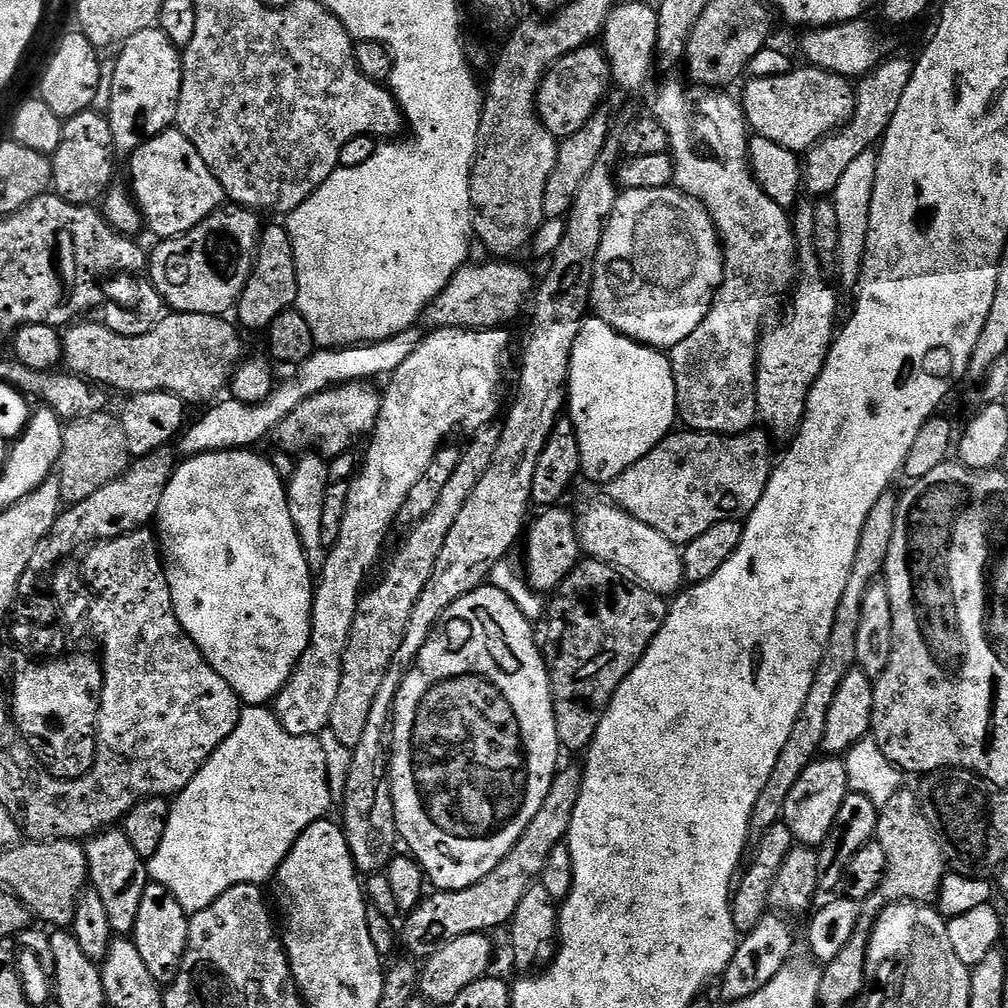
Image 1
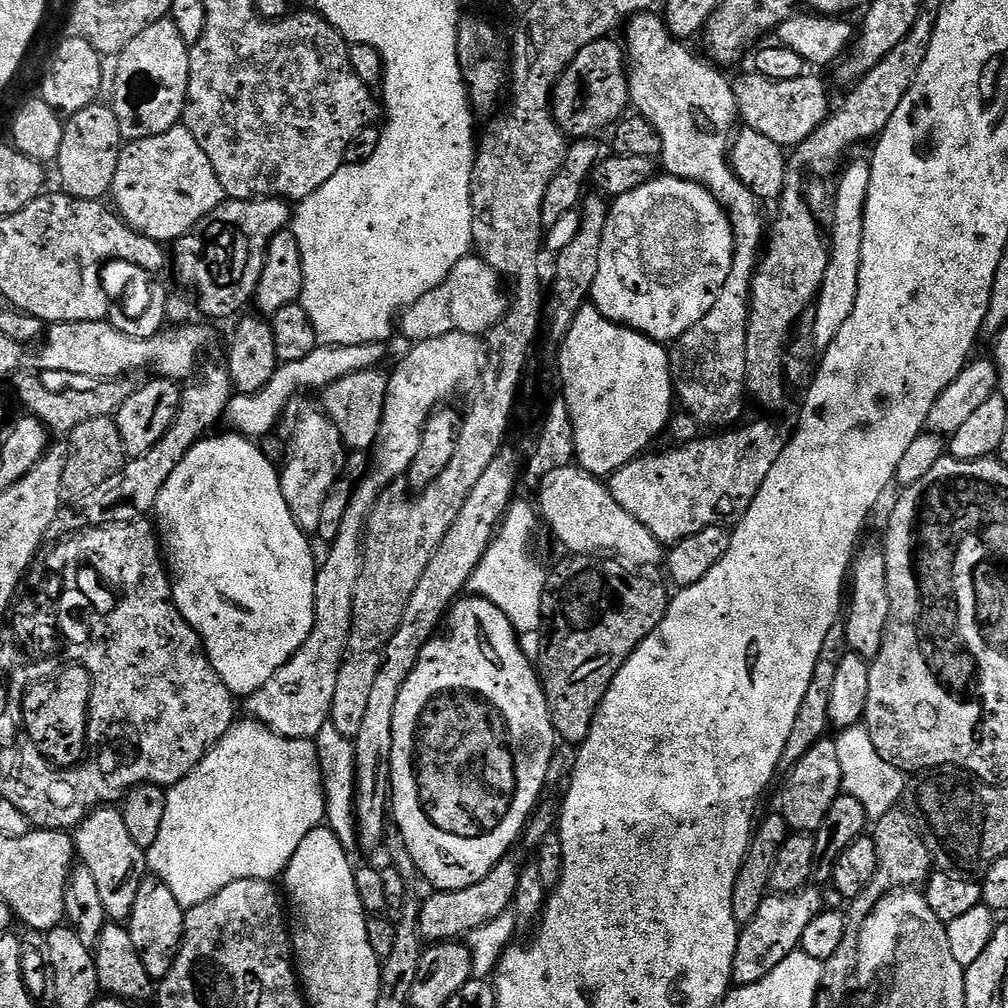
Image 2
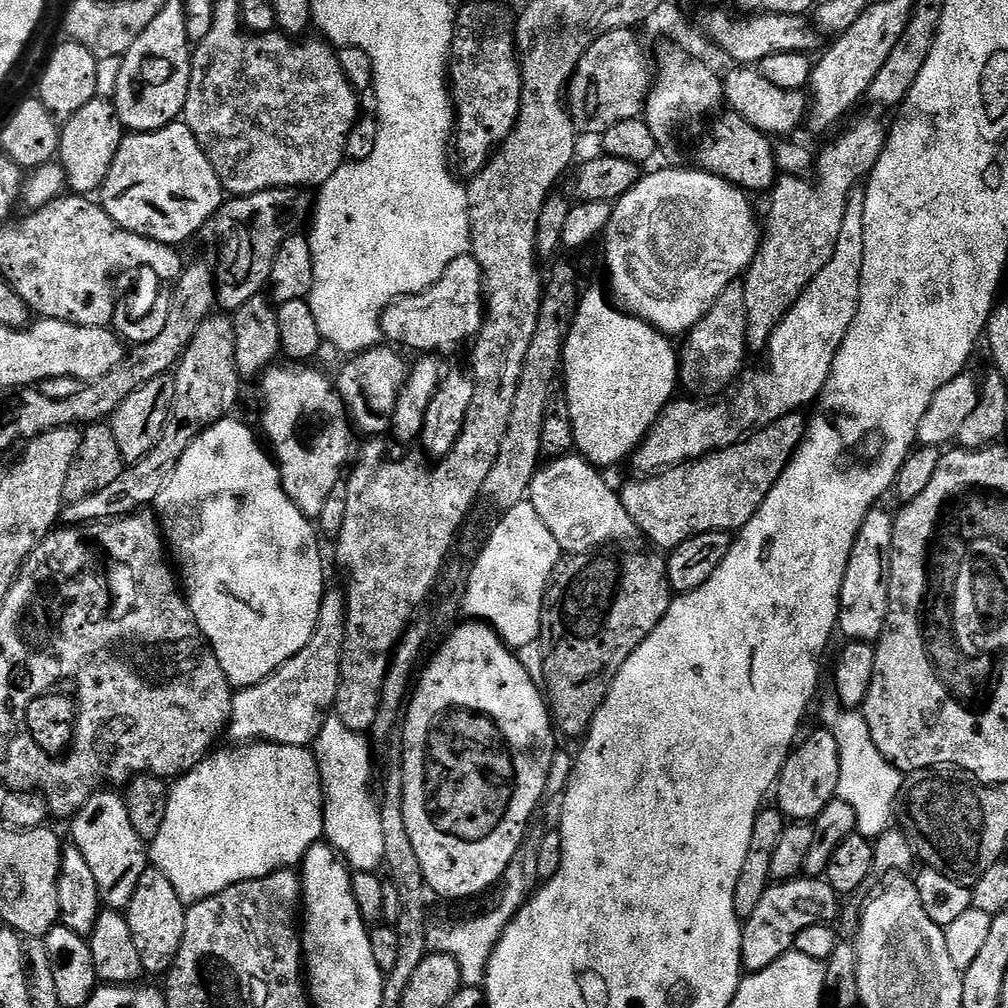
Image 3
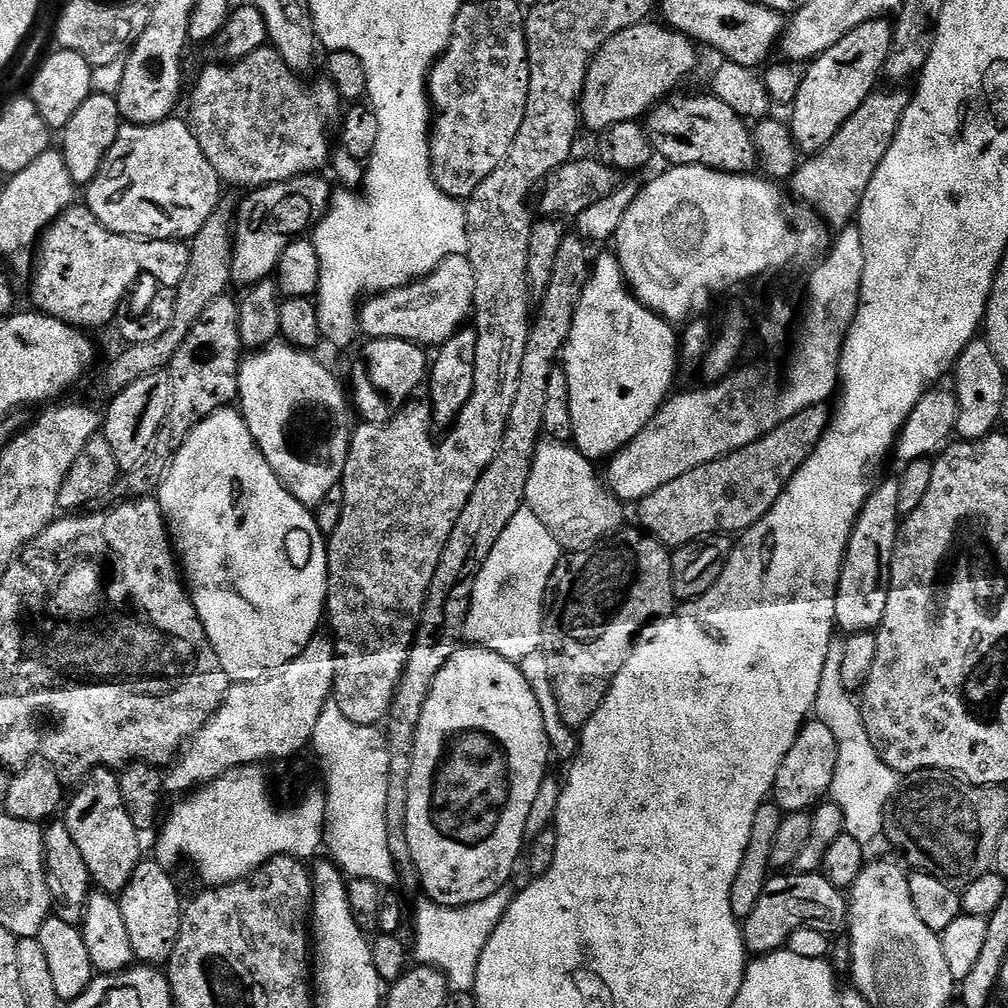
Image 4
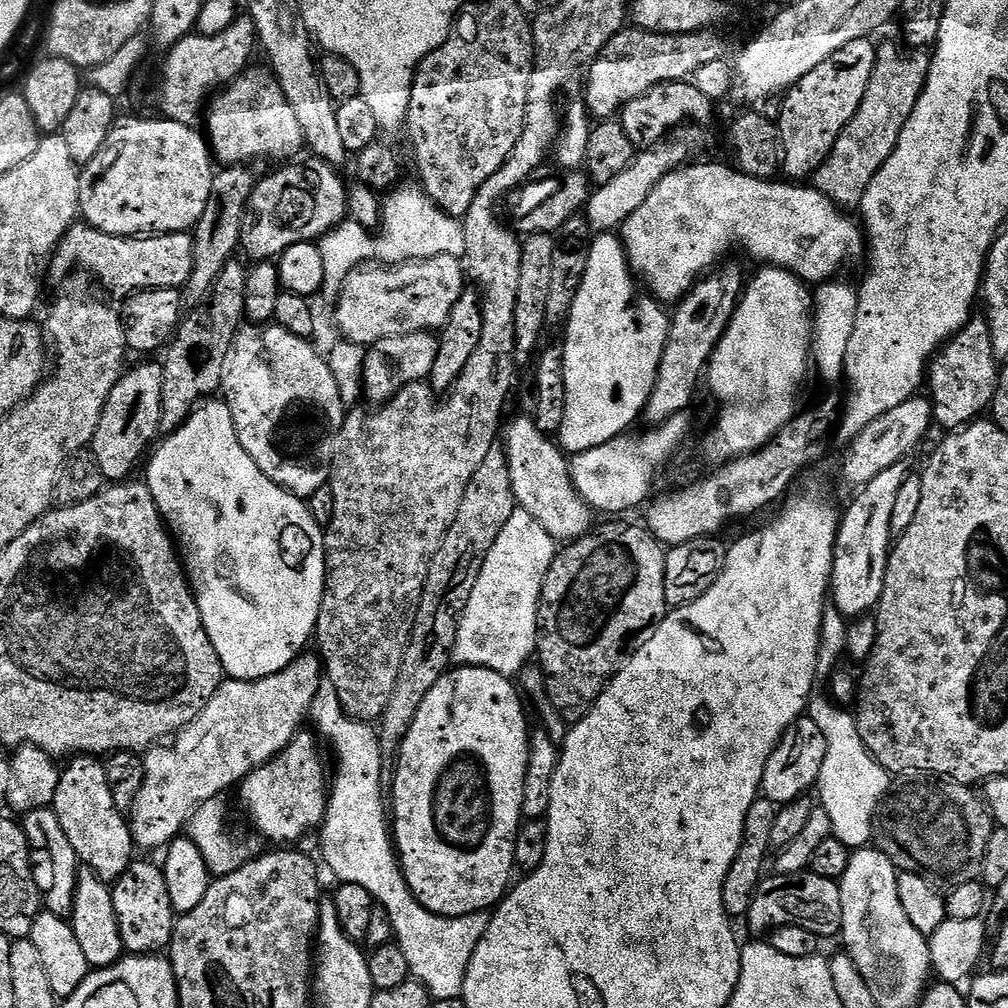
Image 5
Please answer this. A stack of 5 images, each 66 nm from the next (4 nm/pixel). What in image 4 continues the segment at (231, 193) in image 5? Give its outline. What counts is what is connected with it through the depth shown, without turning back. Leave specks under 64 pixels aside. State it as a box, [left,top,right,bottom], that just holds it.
[104,198,238,394]

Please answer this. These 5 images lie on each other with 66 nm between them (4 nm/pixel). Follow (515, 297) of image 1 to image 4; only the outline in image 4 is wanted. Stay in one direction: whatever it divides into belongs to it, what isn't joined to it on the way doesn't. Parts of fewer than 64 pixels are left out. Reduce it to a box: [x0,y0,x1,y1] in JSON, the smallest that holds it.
[358,255,474,346]

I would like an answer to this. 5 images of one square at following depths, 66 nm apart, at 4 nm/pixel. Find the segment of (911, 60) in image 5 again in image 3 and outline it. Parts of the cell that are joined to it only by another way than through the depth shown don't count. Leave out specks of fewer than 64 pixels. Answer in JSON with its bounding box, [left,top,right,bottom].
[742,116,886,353]

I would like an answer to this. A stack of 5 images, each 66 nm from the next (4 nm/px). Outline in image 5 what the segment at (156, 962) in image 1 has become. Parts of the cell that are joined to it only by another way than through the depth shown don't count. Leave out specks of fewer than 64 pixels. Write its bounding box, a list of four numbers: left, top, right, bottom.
[111,859,178,956]

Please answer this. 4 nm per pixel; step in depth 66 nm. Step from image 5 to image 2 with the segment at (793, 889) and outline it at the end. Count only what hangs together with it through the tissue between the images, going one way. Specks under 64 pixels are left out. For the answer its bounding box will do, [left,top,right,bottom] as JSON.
[732,886,826,986]

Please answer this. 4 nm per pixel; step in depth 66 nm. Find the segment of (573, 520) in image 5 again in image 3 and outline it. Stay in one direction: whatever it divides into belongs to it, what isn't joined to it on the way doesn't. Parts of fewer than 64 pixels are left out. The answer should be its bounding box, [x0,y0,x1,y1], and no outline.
[528,454,638,555]

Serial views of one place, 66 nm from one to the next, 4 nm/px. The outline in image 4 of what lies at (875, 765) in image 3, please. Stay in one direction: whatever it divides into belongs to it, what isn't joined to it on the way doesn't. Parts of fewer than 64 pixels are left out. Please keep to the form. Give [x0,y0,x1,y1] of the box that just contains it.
[814,639,898,845]

